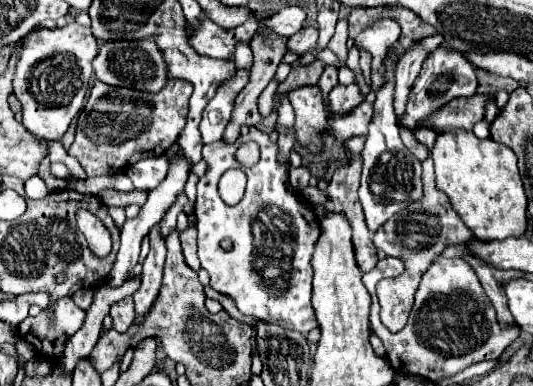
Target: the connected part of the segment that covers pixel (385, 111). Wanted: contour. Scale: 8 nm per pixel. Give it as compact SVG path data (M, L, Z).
M388 52L384 58L384 84L376 92L374 116L368 124L366 146L362 150L362 184L358 190L366 224L372 234L394 214L404 210L408 204L422 198L422 162L402 144L398 134L398 120L394 114L394 86L396 86L396 64L398 54Z

